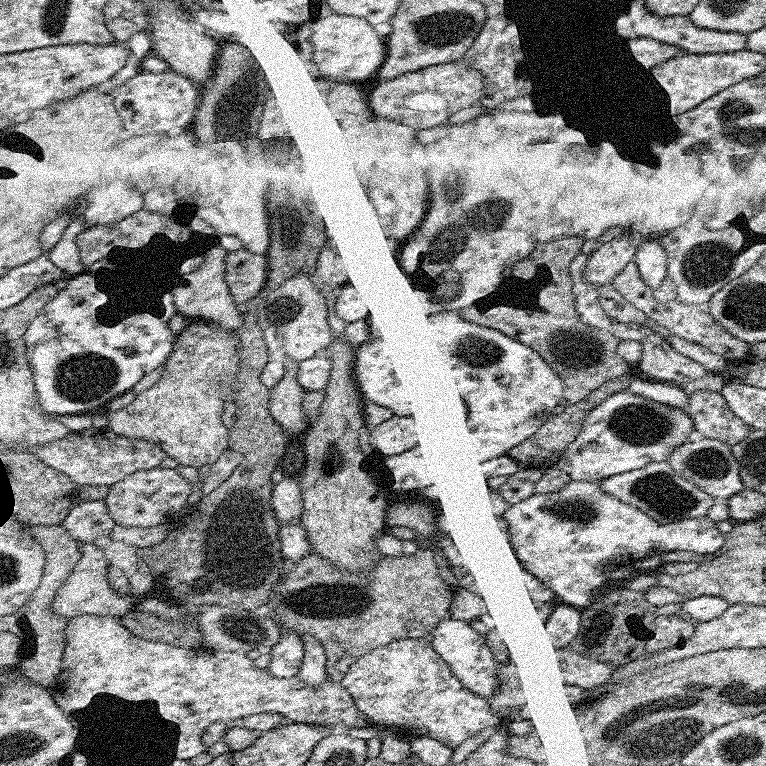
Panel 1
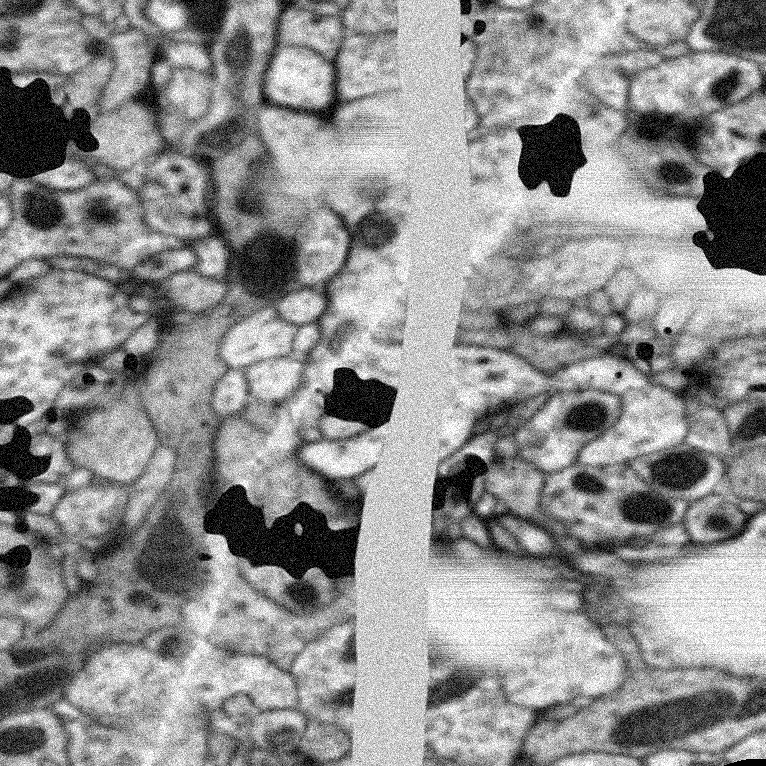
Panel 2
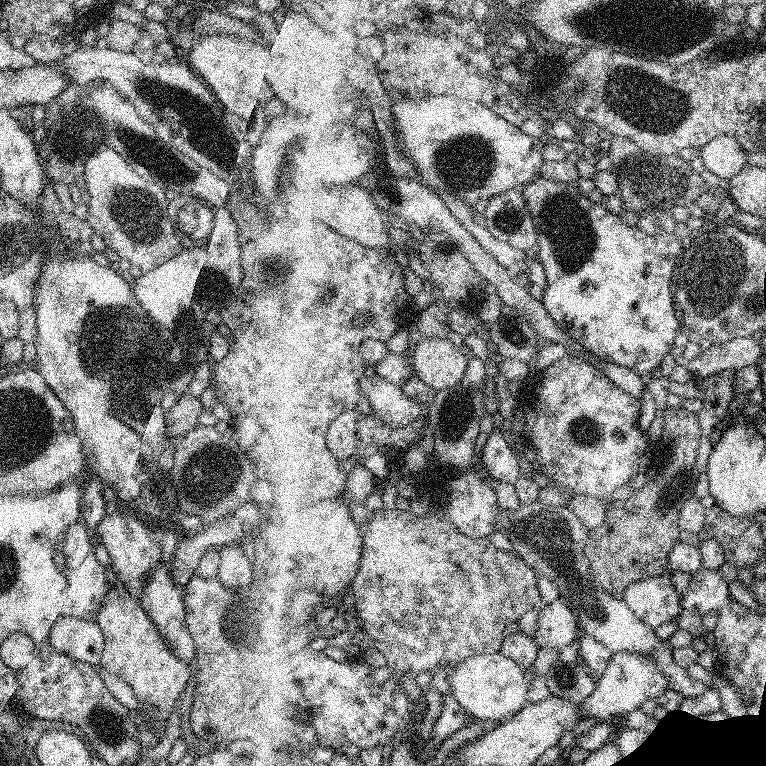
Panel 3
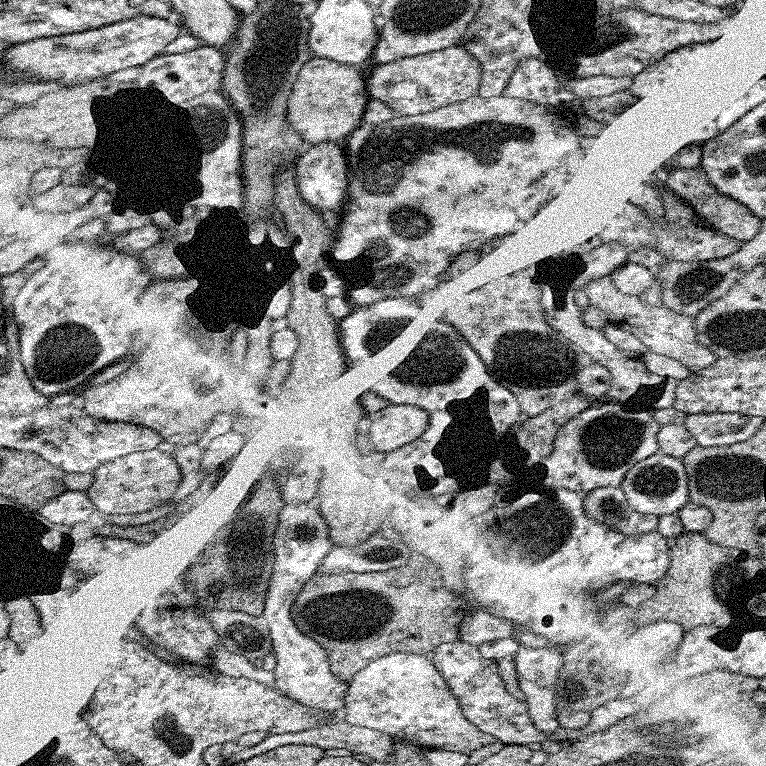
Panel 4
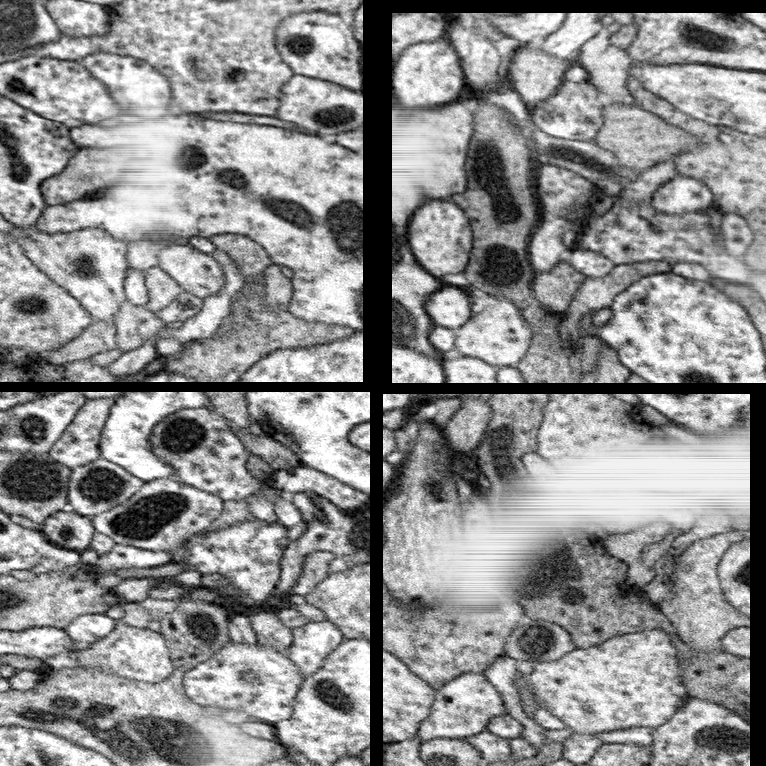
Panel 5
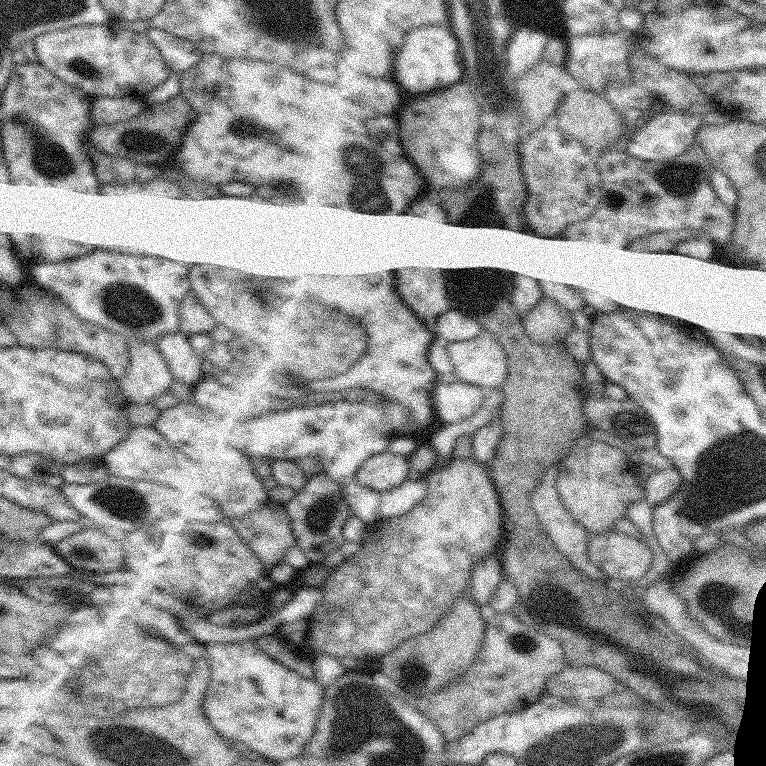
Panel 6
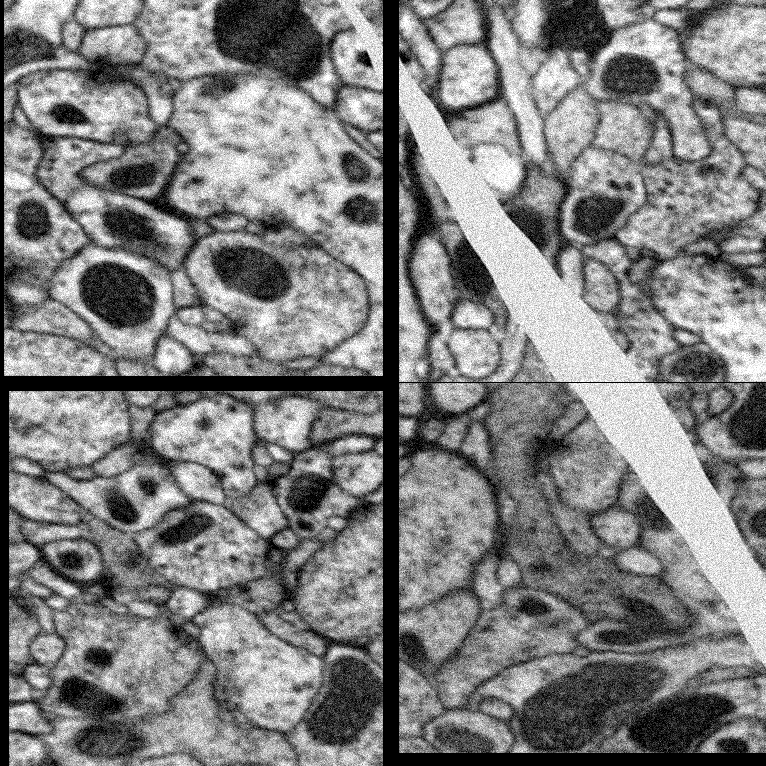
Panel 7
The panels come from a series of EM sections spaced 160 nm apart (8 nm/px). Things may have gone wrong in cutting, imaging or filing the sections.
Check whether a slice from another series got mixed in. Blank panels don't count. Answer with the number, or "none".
3

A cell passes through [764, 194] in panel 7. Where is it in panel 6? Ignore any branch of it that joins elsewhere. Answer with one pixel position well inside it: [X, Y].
[658, 243]

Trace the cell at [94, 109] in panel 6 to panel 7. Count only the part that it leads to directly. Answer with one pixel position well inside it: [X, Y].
[111, 220]

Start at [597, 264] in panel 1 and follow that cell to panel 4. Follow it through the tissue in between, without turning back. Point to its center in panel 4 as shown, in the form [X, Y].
[600, 263]

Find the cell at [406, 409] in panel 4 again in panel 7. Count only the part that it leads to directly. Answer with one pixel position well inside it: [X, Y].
[355, 474]

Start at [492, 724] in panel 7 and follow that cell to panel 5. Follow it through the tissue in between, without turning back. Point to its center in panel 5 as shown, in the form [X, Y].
[446, 760]

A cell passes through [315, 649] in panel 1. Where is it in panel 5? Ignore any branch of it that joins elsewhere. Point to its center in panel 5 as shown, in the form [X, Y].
[462, 707]

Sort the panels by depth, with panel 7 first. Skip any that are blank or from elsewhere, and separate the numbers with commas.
7, 6, 2, 5, 1, 4

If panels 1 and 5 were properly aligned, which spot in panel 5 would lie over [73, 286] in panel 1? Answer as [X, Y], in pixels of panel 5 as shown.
[708, 286]

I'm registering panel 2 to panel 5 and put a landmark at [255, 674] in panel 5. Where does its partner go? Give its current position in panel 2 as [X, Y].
[552, 659]

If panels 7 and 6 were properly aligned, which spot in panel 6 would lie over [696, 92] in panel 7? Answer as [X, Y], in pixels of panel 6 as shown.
[663, 92]

